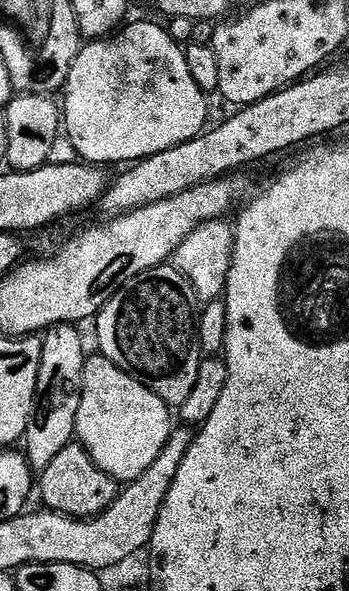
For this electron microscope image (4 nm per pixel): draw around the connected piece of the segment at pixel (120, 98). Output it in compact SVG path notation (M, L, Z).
M151 21L126 23L116 34L86 43L75 58L65 79L63 97L63 132L73 143L82 161L98 166L128 165L145 160L163 150L171 150L206 131L209 104L189 69L186 49L170 38L168 31Z

